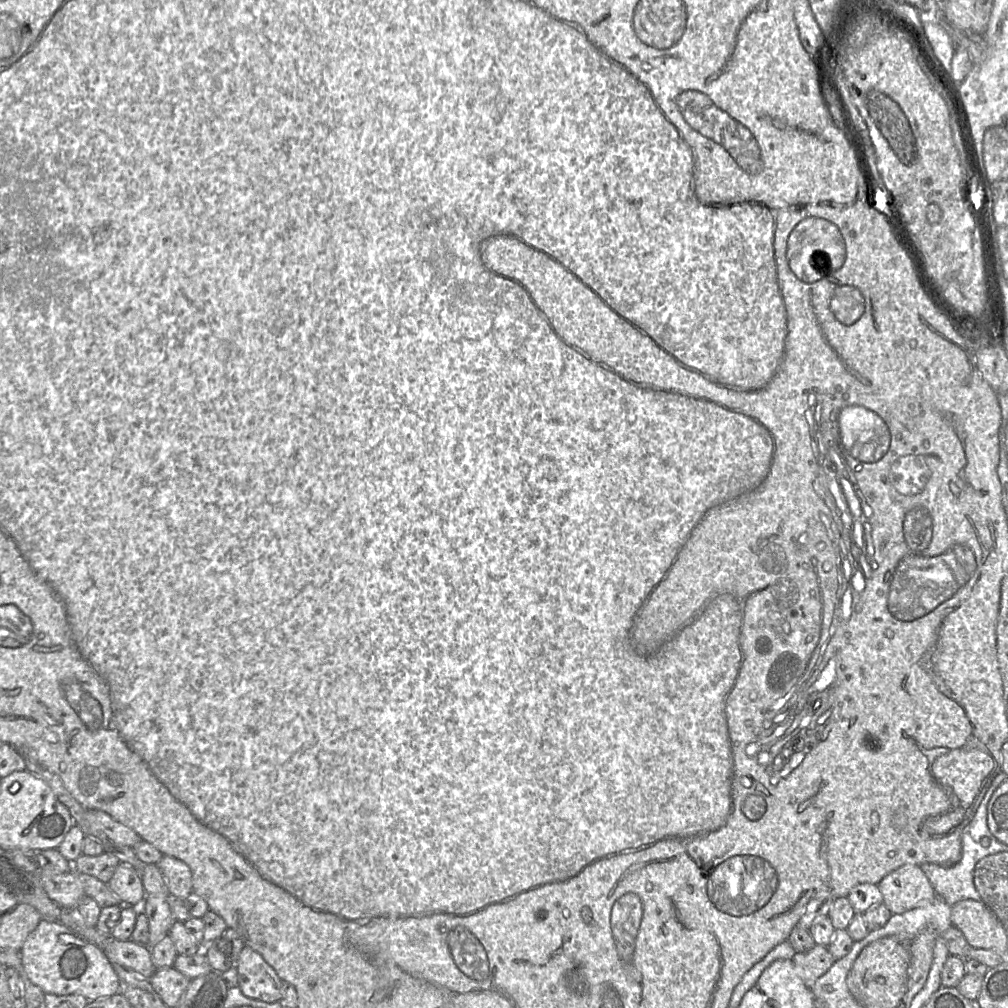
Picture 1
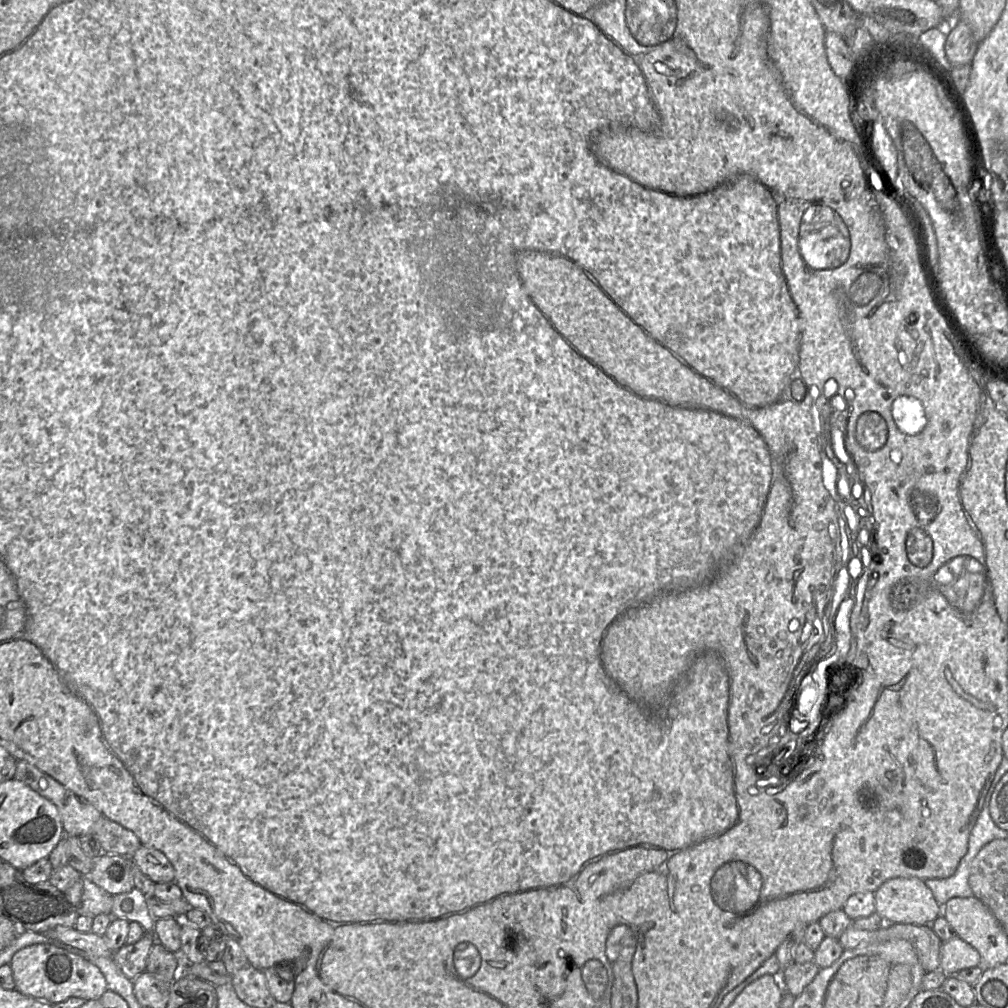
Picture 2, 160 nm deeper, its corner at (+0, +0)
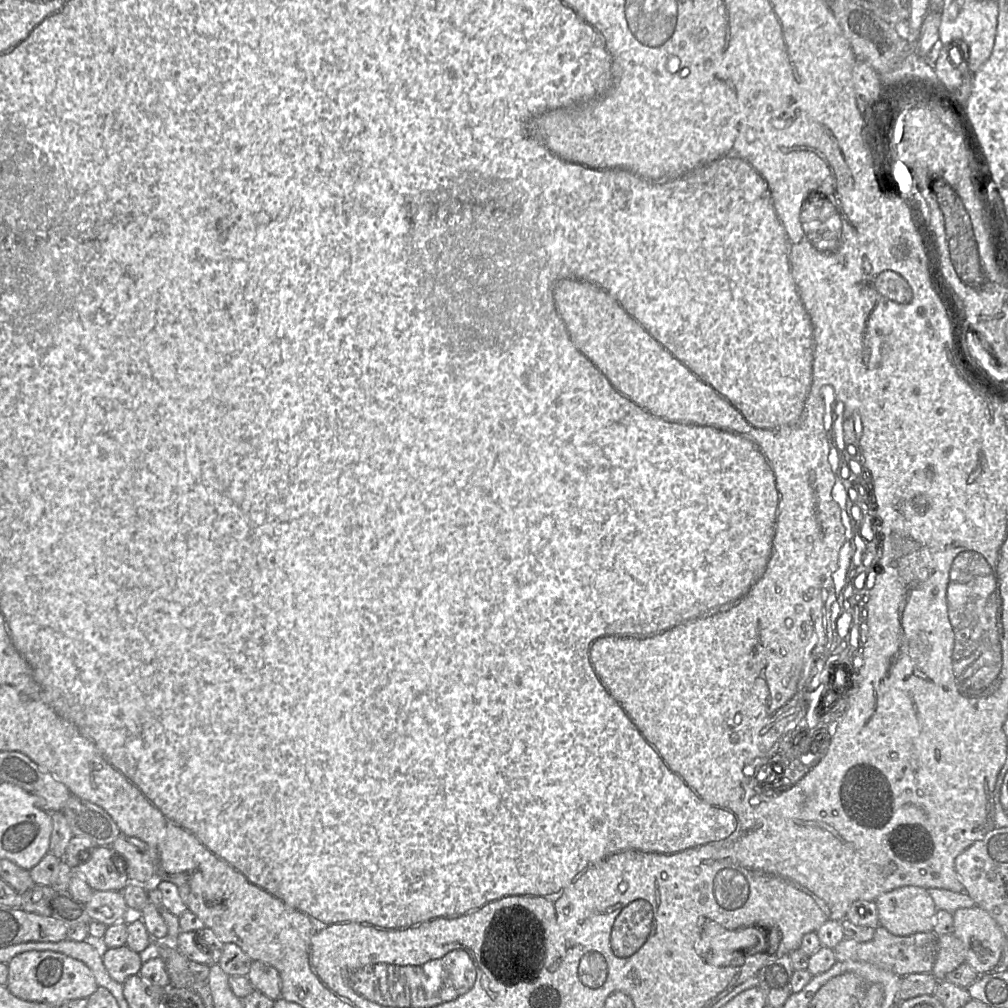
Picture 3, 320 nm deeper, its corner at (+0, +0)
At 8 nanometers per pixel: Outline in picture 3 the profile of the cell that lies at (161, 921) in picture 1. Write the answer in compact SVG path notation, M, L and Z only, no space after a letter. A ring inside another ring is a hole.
M127 945L115 948L102 948L102 960L110 977L123 984L125 980L139 974L143 963L141 954L131 950Z

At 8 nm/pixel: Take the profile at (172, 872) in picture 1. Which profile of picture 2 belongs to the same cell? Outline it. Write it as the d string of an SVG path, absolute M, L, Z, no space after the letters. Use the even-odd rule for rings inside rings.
M141 845L132 855L135 865L155 883L172 882L174 868L167 856L158 849Z

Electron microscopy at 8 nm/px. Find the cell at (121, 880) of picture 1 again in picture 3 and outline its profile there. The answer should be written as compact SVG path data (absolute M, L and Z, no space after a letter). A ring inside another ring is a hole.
M95 846L87 861L72 868L80 874L89 886L95 890L119 891L131 882L127 874L127 863L124 857L119 860L112 854L96 854L102 846Z

